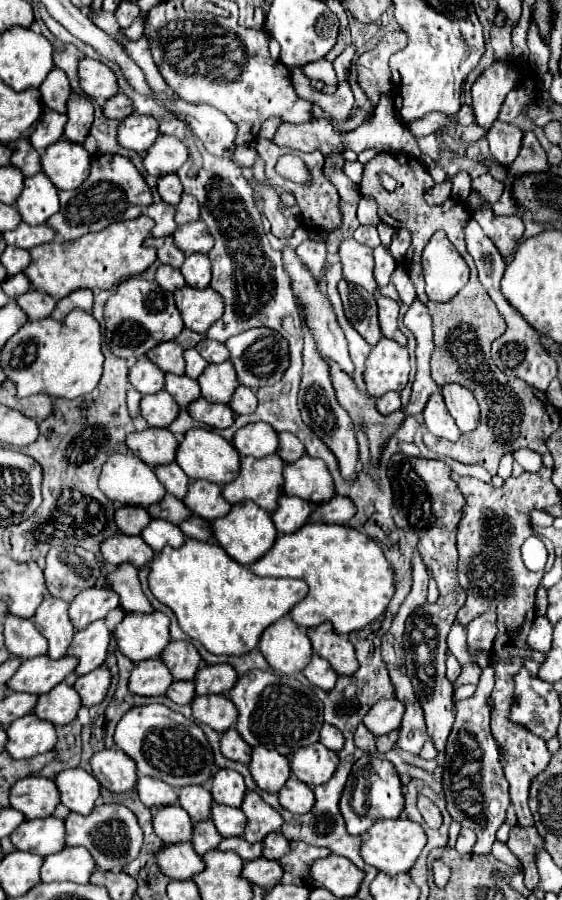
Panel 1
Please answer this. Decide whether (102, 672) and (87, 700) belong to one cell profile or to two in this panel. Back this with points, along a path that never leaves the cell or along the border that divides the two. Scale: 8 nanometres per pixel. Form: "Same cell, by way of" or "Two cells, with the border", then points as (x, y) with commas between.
Same cell, by way of (90, 698)

